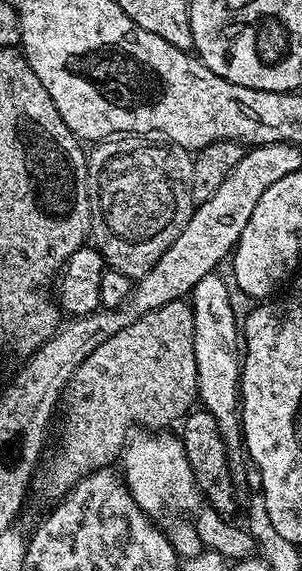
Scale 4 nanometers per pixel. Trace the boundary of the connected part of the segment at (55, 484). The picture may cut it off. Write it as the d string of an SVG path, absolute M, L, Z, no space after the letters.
M186 300L165 303L165 307L149 311L149 315L141 315L137 323L129 323L125 331L117 331L113 339L105 339L105 343L94 349L85 363L77 367L66 385L65 400L61 405L63 430L59 433L59 450L52 455L43 474L42 471L38 474L37 485L39 483L47 497L66 497L81 478L96 469L114 466L136 427L155 431L170 426L167 425L170 421L178 422L196 404L198 395L197 359L193 356L193 311Z

